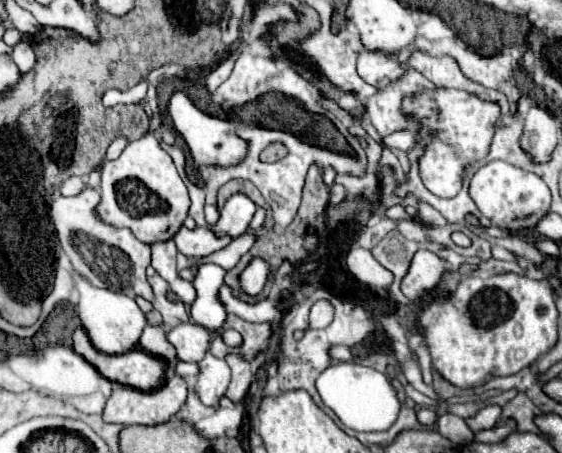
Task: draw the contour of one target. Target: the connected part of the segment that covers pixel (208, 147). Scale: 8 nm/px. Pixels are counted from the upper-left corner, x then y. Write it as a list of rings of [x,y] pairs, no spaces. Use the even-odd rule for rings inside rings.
[[[177,91],[177,93],[171,95],[169,115],[173,119],[173,127],[177,129],[177,133],[189,145],[191,157],[193,157],[193,161],[195,161],[197,167],[209,167],[209,165],[213,165],[213,167],[235,167],[235,165],[239,165],[247,157],[249,143],[245,139],[241,139],[231,129],[231,121],[203,113],[201,109],[197,109],[189,101],[189,97],[185,93]]]

